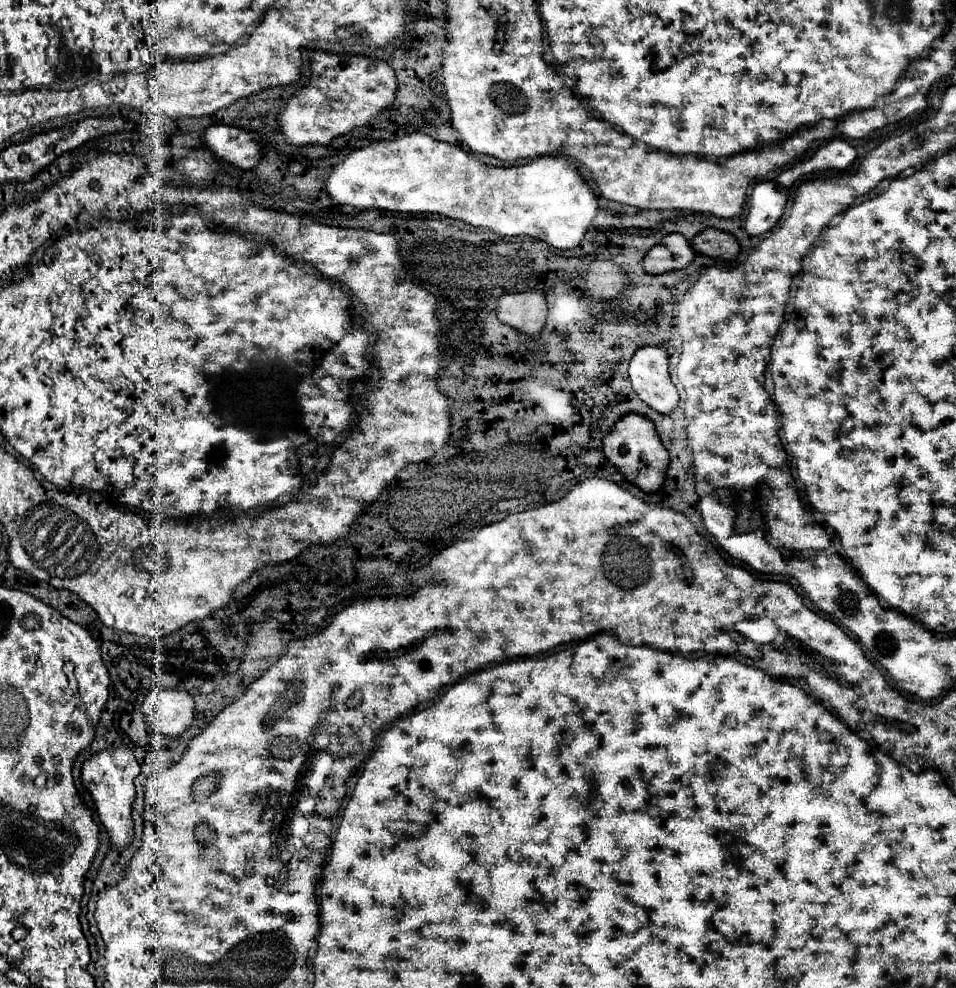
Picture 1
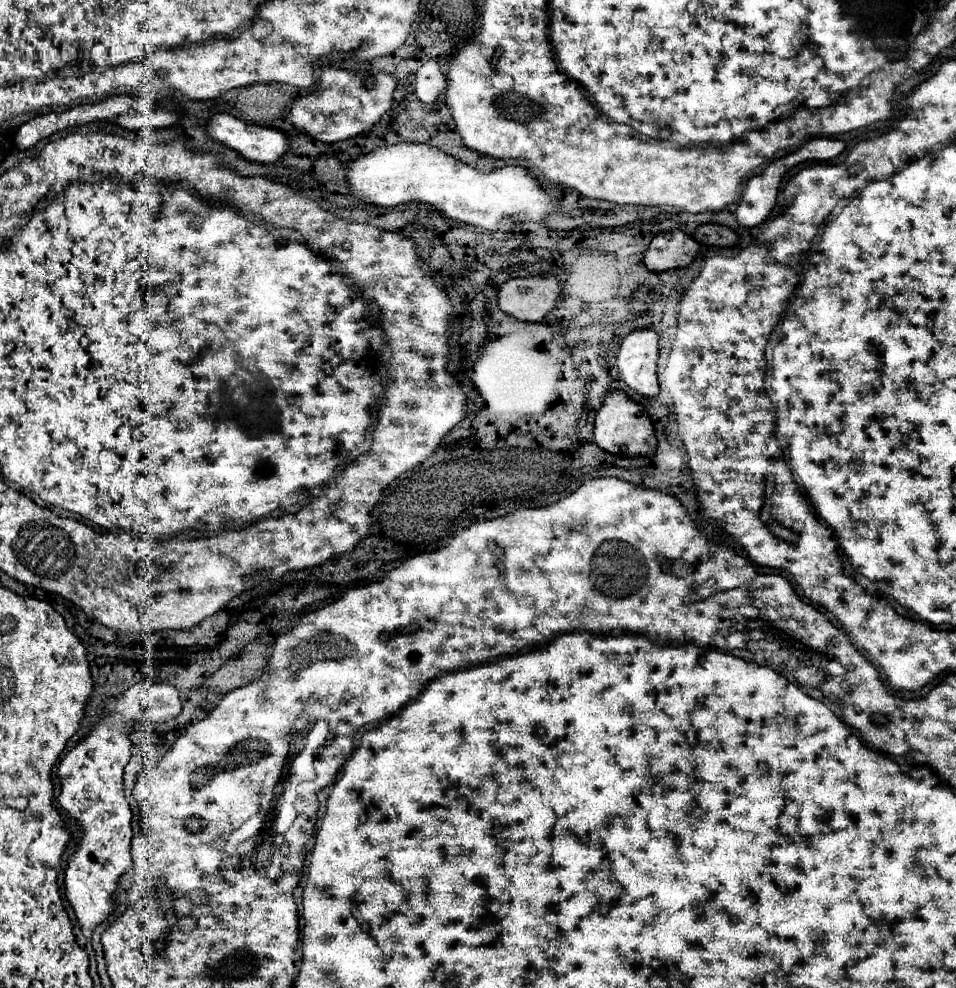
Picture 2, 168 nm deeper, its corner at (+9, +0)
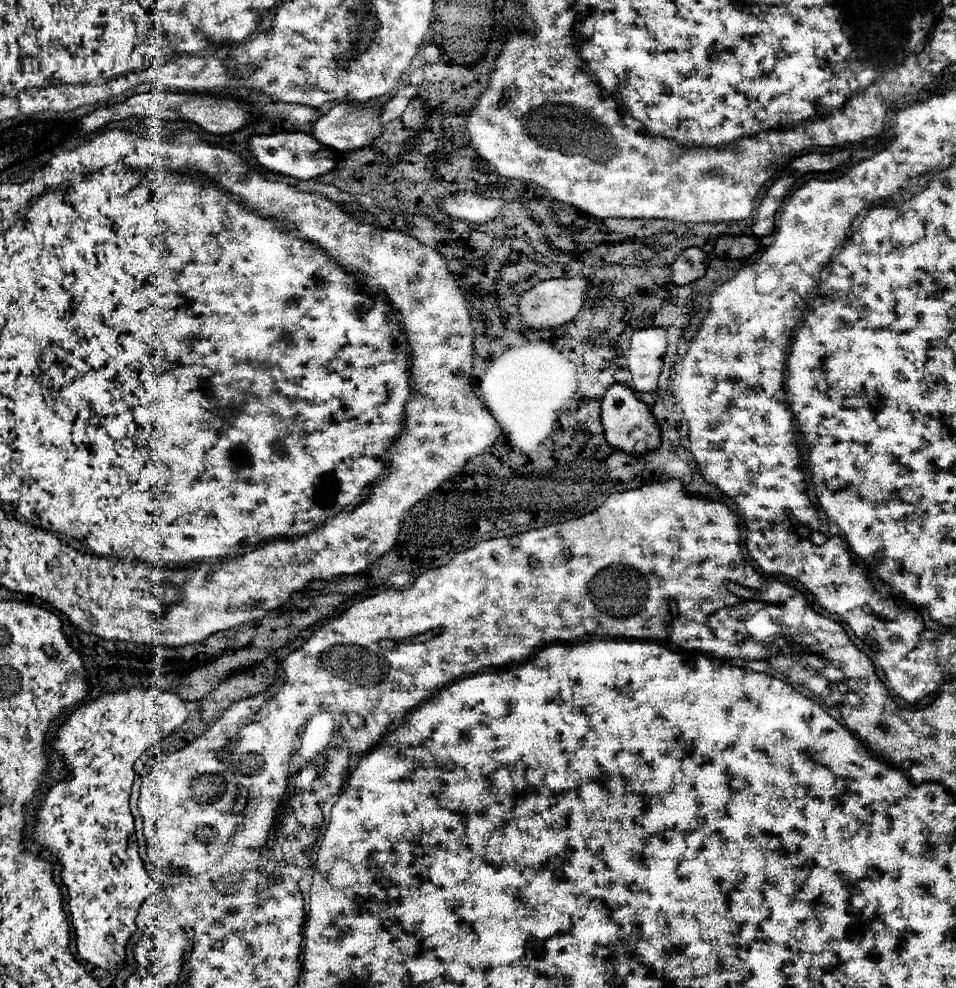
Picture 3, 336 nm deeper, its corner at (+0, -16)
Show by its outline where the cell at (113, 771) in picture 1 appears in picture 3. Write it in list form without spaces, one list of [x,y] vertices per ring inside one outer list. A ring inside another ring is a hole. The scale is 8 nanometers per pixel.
[[[131,688],[129,692],[105,694],[81,708],[77,708],[57,732],[55,750],[65,758],[69,766],[69,780],[55,784],[41,802],[35,826],[35,838],[41,846],[49,848],[63,864],[63,884],[69,890],[69,906],[73,916],[73,928],[77,936],[77,952],[83,960],[97,968],[113,972],[117,964],[125,960],[125,944],[135,932],[135,916],[141,902],[153,894],[159,886],[147,874],[143,860],[137,854],[133,816],[129,810],[129,794],[135,778],[135,760],[165,736],[170,736],[185,720],[187,706],[173,692],[161,692],[157,688]]]

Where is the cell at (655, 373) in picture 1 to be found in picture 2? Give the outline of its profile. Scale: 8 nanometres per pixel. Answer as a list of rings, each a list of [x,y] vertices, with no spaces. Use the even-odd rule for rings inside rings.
[[[650,328],[632,330],[620,344],[618,370],[622,380],[644,396],[658,396],[656,378],[658,334]]]

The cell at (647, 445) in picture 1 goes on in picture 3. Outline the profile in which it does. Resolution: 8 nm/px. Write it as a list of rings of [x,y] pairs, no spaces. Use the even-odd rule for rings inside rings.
[[[613,384],[601,402],[601,420],[605,428],[605,440],[613,450],[631,454],[631,456],[643,456],[645,452],[653,452],[661,444],[661,428],[651,414],[649,406],[641,402],[631,388],[625,388],[623,384]]]

